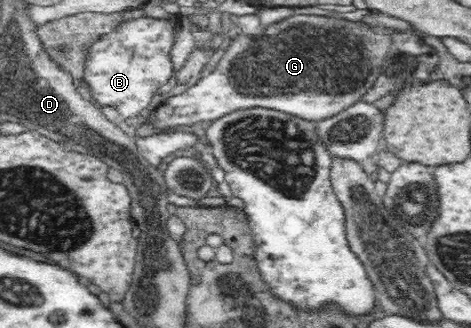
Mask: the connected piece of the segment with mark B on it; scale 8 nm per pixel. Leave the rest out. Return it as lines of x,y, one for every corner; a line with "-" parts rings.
147,16
123,21
111,33
103,35
99,41
91,45
84,69
84,81
92,94
92,101
100,107
107,107
107,105
115,107
120,120
139,115
150,104
157,89
165,85
174,75
170,53
175,43
175,35
177,35
175,20

